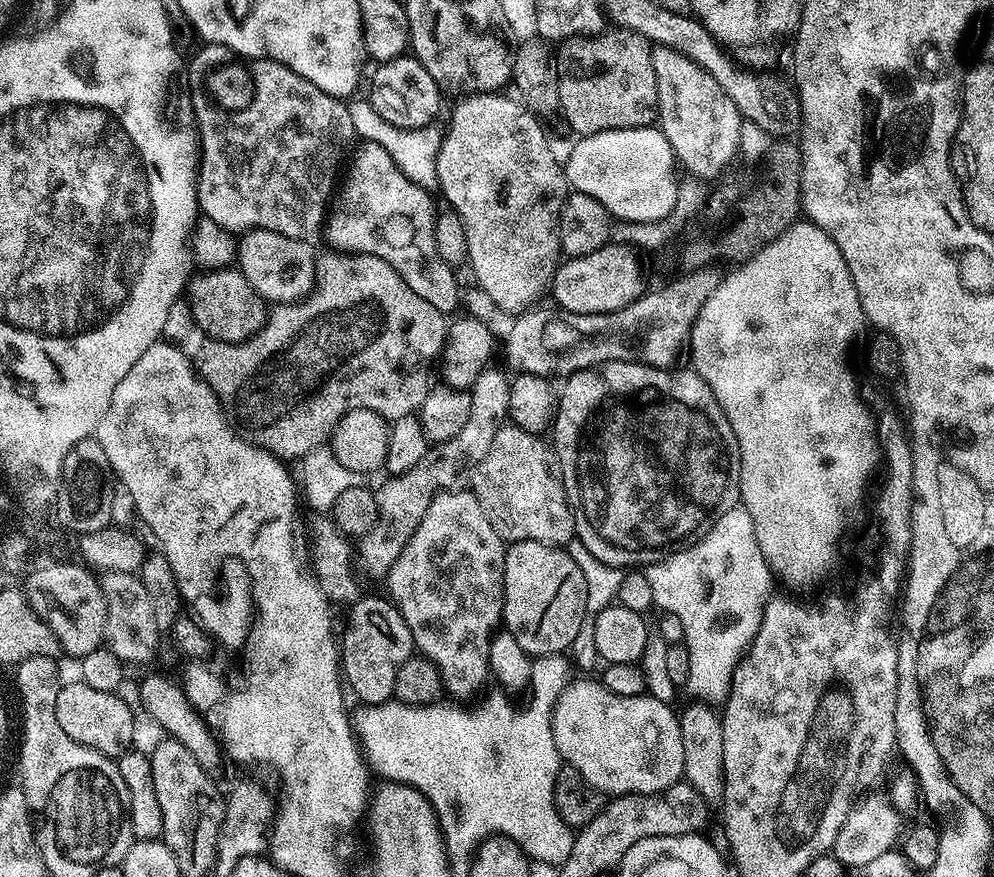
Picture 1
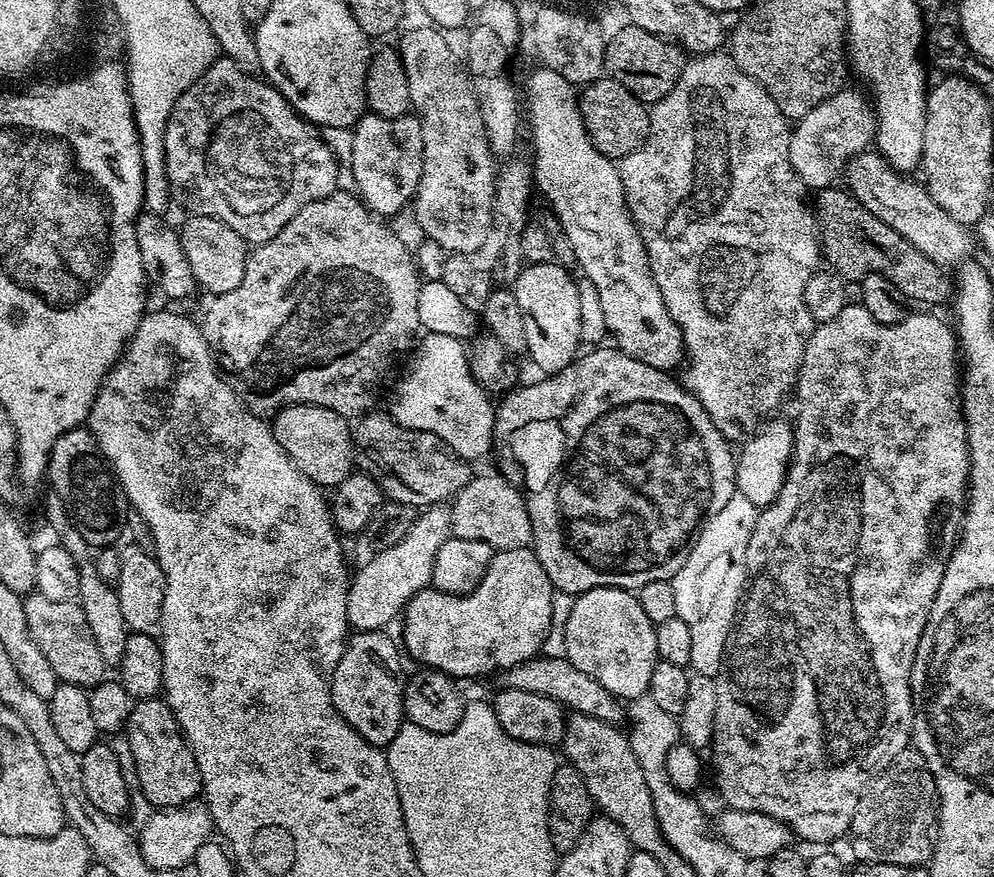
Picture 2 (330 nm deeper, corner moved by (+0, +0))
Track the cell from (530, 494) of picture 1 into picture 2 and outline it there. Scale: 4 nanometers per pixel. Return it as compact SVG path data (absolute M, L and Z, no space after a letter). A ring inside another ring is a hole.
M473 475L472 481L457 492L451 501L451 535L481 540L501 552L529 547L532 542L532 523L528 501L525 493L517 485L516 488L500 476Z

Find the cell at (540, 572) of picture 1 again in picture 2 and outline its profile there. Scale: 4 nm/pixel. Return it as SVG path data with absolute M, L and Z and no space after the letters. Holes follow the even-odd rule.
M531 547L527 548L515 548L514 550L506 550L505 552L497 551L495 555L493 555L492 561L490 562L490 566L486 570L486 574L484 575L484 581L482 581L479 586L475 588L473 592L469 592L467 596L455 596L454 594L446 594L445 592L439 592L436 588L433 588L431 586L426 587L420 591L419 594L415 596L413 600L411 600L410 603L408 603L407 608L404 609L402 613L402 621L404 620L404 644L403 647L406 649L408 647L408 652L410 655L413 656L414 659L417 660L417 665L423 666L424 668L434 668L437 672L445 672L446 675L451 676L453 678L461 678L460 676L484 676L487 674L487 672L492 672L495 670L495 668L500 668L499 670L507 670L510 668L516 668L520 664L525 664L526 661L533 659L541 651L540 648L544 644L544 639L548 636L548 631L552 630L554 628L554 625L552 623L552 596L554 593L554 589L552 586L552 583L550 582L550 578L546 574L546 570L542 570L542 562L538 562L538 558L536 557L535 551Z

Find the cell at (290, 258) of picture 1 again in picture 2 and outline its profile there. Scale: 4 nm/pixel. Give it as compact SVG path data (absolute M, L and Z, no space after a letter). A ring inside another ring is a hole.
M189 215L179 225L178 231L186 262L193 271L195 283L201 289L204 287L212 296L221 296L242 282L250 248L240 235L226 226L226 222L209 216Z

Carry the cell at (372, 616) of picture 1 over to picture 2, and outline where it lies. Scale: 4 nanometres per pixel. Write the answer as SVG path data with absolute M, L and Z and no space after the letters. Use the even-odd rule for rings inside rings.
M384 630L379 632L353 631L344 645L344 653L342 658L338 658L338 666L332 675L332 701L338 714L342 714L342 718L353 730L362 734L362 738L366 738L366 742L370 742L374 747L381 750L387 749L388 744L394 742L394 736L406 723L404 715L406 671L404 672L404 664L400 661L401 649L398 644L398 649L396 649L395 642L387 636L388 634Z

